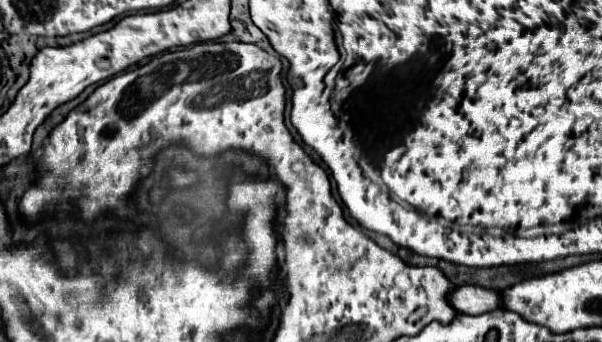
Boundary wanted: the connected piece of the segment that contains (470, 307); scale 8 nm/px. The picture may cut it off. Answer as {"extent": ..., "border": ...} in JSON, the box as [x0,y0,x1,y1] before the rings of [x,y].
{"extent":[448,285,500,315],"border":[[[462,285],[448,295],[448,305],[456,313],[480,315],[490,309],[500,309],[500,293],[492,289],[484,289],[484,287]]]}

